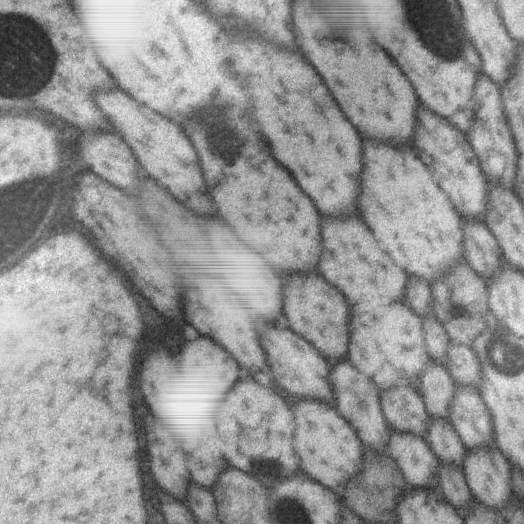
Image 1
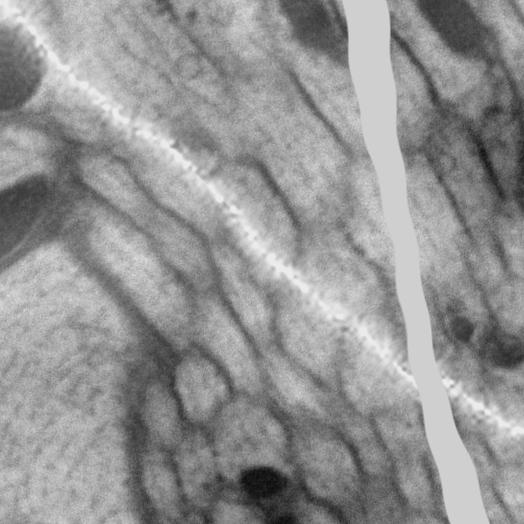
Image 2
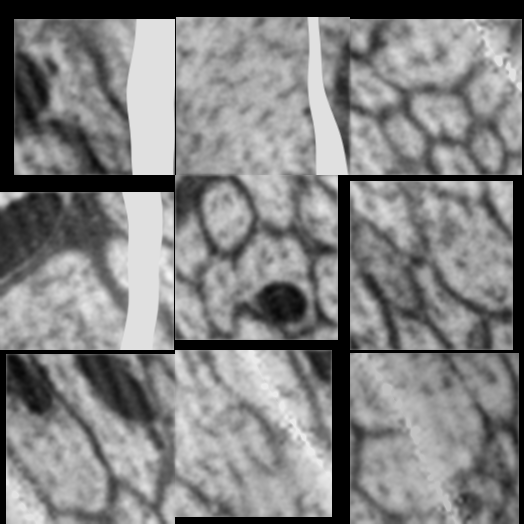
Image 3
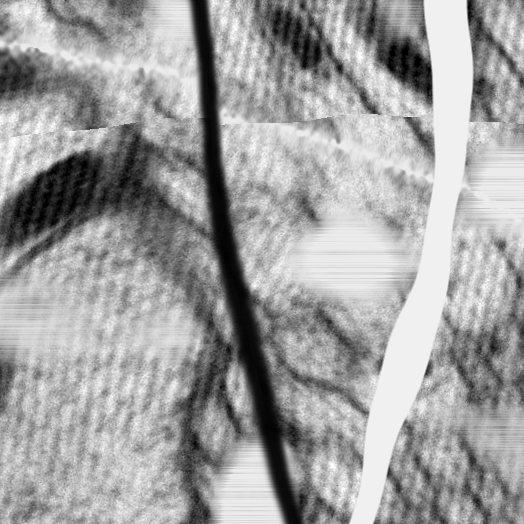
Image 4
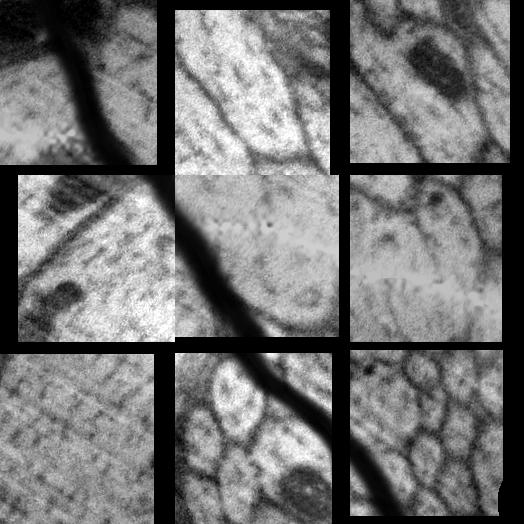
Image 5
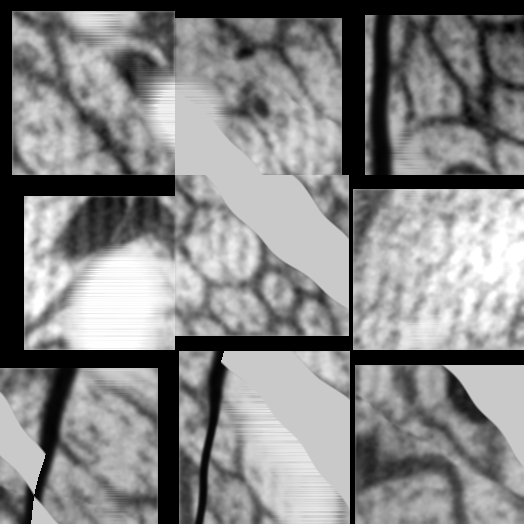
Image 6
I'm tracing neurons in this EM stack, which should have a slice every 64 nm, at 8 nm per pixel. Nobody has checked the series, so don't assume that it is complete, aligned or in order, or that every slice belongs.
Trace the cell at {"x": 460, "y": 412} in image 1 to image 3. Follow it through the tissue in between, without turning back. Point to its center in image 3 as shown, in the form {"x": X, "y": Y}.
{"x": 515, "y": 121}

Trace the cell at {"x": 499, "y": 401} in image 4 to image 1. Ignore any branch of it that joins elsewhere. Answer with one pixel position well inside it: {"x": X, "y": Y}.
{"x": 462, "y": 364}

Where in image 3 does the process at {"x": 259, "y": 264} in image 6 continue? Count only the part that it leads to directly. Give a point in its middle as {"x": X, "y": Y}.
{"x": 428, "y": 51}

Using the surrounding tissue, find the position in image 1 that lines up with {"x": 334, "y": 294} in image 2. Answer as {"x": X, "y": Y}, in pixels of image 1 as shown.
{"x": 370, "y": 292}

